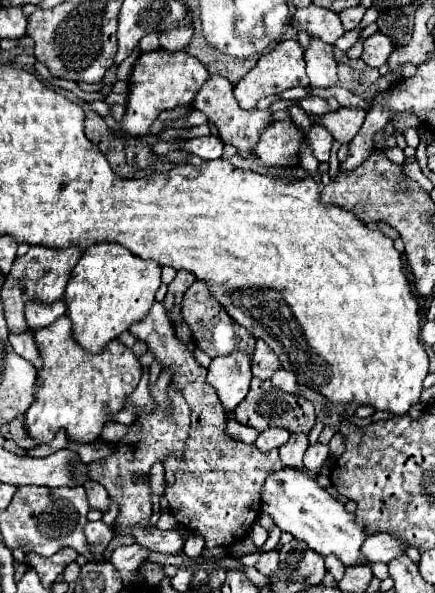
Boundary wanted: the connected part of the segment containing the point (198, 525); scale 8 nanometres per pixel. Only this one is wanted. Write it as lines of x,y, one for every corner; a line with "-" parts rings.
155,302
145,320
133,324
129,332
147,344
163,370
171,372
171,384
181,390
191,408
189,438
185,440
183,458
165,458
165,498
169,500
169,510
179,526
205,536
205,548
231,546
245,538
251,524
259,518
261,486
265,478
285,468
279,452
271,450
269,454
261,454
257,446
237,442
225,434
227,416
213,386
205,382
207,370
201,368
187,352
185,344
177,340
161,302

